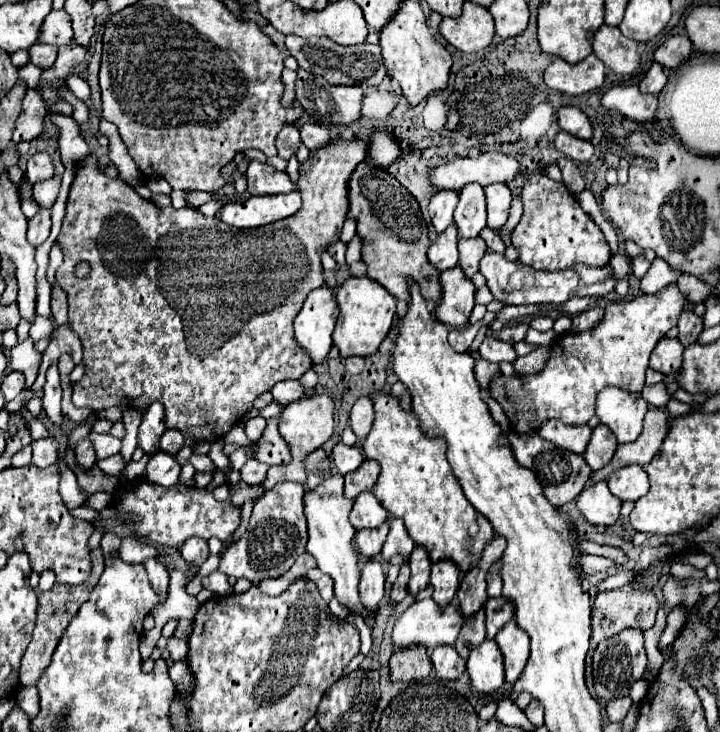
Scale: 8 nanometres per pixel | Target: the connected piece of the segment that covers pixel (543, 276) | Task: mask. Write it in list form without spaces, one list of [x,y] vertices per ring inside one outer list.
[[[487,251],[483,255],[479,271],[485,275],[487,287],[491,289],[493,297],[499,299],[499,301],[505,301],[509,305],[529,305],[529,303],[561,305],[571,295],[601,297],[601,295],[611,293],[617,285],[617,277],[615,277],[615,273],[609,265],[605,265],[605,267],[587,267],[587,265],[579,263],[579,265],[575,265],[575,269],[545,273],[545,271],[535,271],[529,265],[523,265],[521,261],[507,261],[505,255],[495,253],[495,251]]]

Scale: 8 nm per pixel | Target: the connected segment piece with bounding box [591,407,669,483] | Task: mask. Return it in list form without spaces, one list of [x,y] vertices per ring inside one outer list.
[[[651,407],[645,415],[645,425],[643,425],[643,433],[639,435],[637,441],[633,443],[625,443],[625,445],[619,445],[611,463],[607,467],[603,467],[601,471],[593,473],[591,481],[603,481],[603,479],[609,479],[609,475],[619,469],[619,467],[625,467],[629,463],[637,463],[637,465],[647,465],[655,453],[659,451],[665,435],[669,431],[669,415],[663,413],[661,409],[655,409]]]

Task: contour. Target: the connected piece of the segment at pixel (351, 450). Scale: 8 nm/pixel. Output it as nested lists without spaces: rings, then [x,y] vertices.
[[[337,443],[333,447],[333,463],[335,467],[345,475],[345,473],[351,473],[355,471],[361,463],[363,463],[363,453],[359,447],[347,447],[343,443]]]

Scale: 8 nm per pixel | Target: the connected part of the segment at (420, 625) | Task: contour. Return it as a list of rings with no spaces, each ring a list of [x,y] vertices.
[[[423,599],[423,601],[415,601],[395,623],[393,629],[393,645],[395,649],[399,647],[409,647],[409,645],[425,645],[427,649],[433,649],[437,645],[451,645],[455,643],[459,629],[463,625],[463,613],[459,611],[459,607],[455,607],[453,603],[439,607],[433,599]]]

